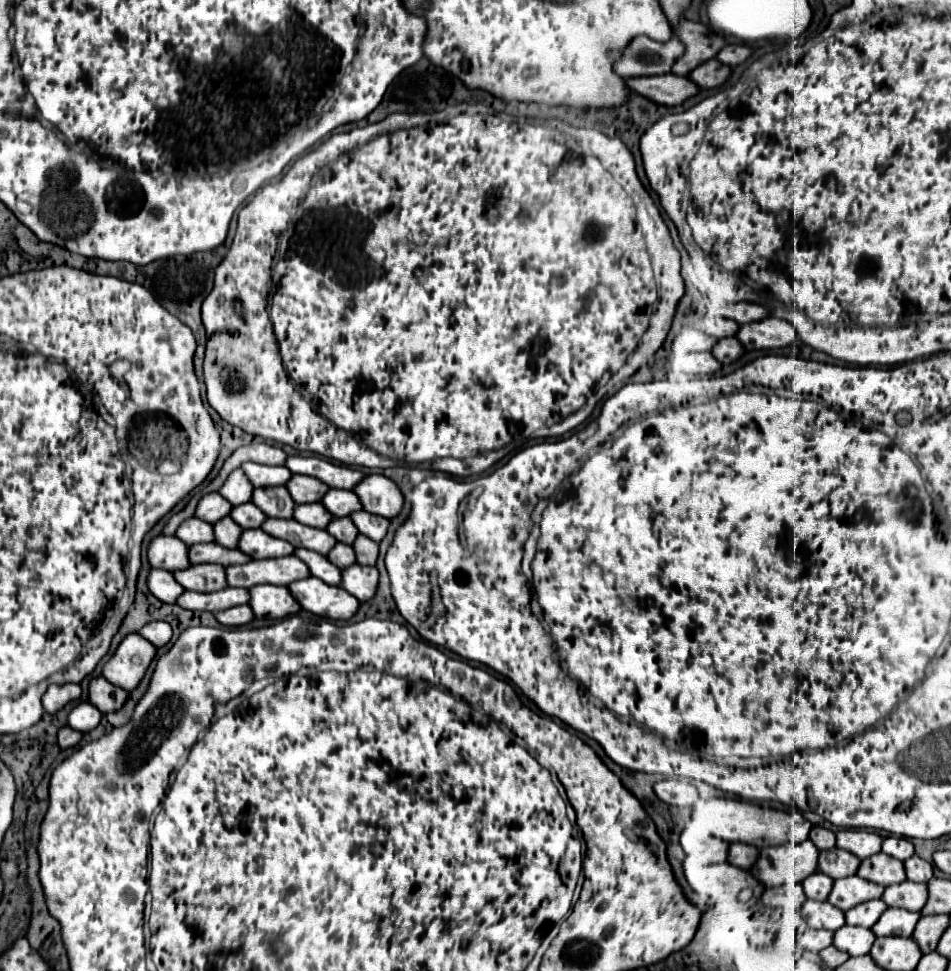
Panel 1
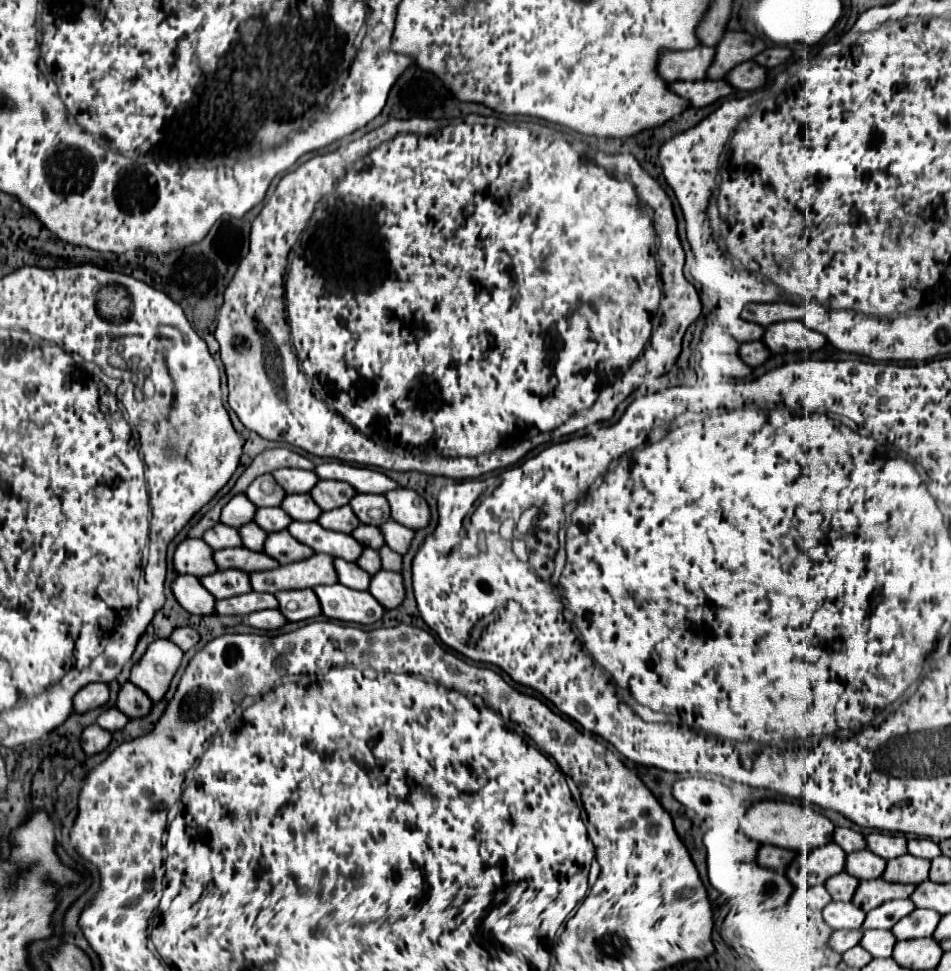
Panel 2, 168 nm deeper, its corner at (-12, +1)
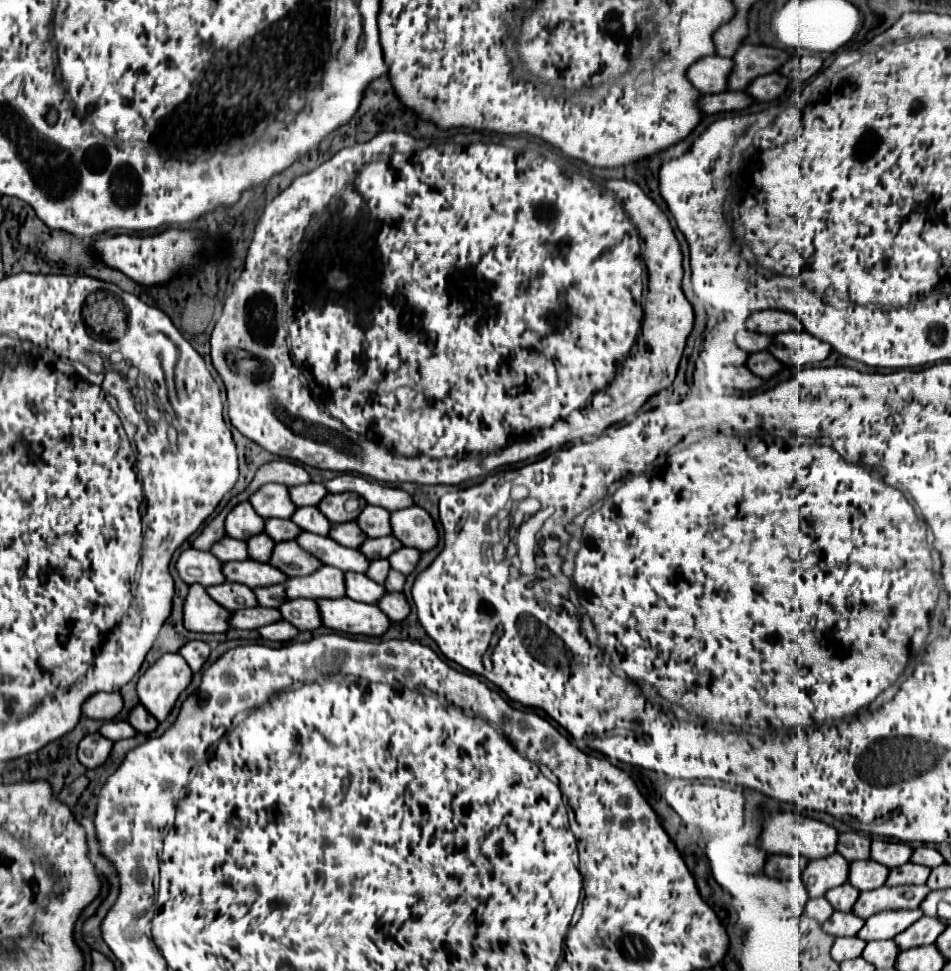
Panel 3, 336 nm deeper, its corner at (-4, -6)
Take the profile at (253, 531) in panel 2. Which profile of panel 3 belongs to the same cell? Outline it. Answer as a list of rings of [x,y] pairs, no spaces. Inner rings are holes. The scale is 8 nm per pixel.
[[[266,533],[254,535],[252,539],[248,539],[248,553],[250,553],[250,559],[254,559],[254,561],[262,561],[262,563],[268,563],[274,545],[276,545],[276,543],[274,543]]]

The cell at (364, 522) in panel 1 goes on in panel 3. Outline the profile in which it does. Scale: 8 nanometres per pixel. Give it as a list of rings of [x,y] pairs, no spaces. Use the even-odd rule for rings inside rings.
[[[402,547],[400,551],[392,553],[388,557],[388,561],[390,561],[392,569],[396,569],[396,571],[400,571],[404,575],[410,575],[416,569],[418,561],[420,561],[420,553],[416,549],[412,549],[412,547]]]

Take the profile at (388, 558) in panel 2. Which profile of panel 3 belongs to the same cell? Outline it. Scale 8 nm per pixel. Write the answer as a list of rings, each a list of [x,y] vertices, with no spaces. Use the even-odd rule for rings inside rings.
[[[390,571],[388,573],[388,579],[386,579],[386,583],[384,583],[384,587],[388,589],[388,591],[396,591],[396,593],[402,593],[402,589],[404,589],[404,583],[406,583],[406,577],[402,575],[402,573],[398,573],[398,571]]]

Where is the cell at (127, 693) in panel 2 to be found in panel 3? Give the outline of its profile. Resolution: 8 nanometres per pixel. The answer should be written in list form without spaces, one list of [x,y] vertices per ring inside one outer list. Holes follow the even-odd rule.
[[[136,705],[130,715],[128,715],[128,723],[140,731],[140,733],[152,733],[156,727],[158,727],[158,721],[142,707],[142,705]]]

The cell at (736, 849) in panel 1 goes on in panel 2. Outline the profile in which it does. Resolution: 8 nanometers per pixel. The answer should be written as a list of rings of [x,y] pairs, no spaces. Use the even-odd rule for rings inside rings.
[[[760,846],[756,852],[756,864],[762,868],[770,868],[770,870],[782,870],[786,868],[794,858],[798,856],[798,852],[792,850],[784,850],[778,846]]]

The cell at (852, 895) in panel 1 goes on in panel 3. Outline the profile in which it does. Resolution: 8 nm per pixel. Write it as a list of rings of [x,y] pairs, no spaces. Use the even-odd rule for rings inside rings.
[[[900,885],[900,887],[880,887],[874,891],[860,893],[854,913],[868,919],[880,911],[888,909],[918,909],[924,897],[930,893],[926,885]]]

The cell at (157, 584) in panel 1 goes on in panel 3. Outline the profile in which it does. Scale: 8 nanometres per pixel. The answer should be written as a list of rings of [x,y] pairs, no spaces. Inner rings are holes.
[[[190,585],[184,601],[184,627],[196,633],[226,633],[228,609],[216,605],[202,585]]]

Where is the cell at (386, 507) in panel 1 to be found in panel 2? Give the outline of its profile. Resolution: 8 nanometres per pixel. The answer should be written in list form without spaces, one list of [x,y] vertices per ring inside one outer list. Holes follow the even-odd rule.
[[[396,488],[384,494],[390,504],[390,516],[402,526],[410,526],[412,530],[424,528],[430,520],[430,508],[426,500],[410,490],[410,488]]]

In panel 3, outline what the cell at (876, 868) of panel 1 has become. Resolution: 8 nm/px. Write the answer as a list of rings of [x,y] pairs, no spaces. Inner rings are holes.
[[[906,863],[906,865],[900,865],[890,871],[886,885],[890,885],[890,887],[894,887],[894,885],[924,885],[928,875],[930,875],[928,867],[916,865],[916,863]]]

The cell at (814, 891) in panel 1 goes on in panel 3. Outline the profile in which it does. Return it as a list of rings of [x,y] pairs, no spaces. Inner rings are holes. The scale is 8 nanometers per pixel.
[[[844,883],[844,885],[828,891],[826,899],[832,903],[832,907],[836,911],[852,911],[858,895],[860,895],[858,889],[854,889],[850,883]]]

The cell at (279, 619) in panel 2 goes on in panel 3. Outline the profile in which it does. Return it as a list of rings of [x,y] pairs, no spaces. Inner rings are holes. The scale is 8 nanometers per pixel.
[[[278,621],[278,623],[266,625],[264,629],[258,629],[258,633],[270,641],[292,641],[298,635],[298,629],[288,621]]]

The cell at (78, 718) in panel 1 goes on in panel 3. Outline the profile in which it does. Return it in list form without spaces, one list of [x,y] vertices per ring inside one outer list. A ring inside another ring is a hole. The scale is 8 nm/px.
[[[106,721],[100,727],[100,733],[104,737],[108,737],[110,741],[120,741],[120,739],[128,739],[136,735],[136,729],[128,723],[128,721]]]

